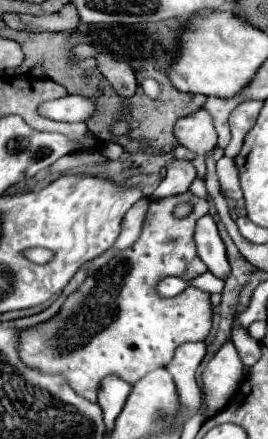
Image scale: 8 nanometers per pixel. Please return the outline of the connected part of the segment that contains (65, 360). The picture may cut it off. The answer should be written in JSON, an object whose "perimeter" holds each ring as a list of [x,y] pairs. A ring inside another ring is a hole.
{"perimeter":[[[190,191],[150,201],[138,241],[114,257],[114,267],[112,263],[104,265],[100,279],[90,275],[52,319],[18,333],[20,361],[44,375],[62,375],[78,395],[96,401],[96,389],[110,371],[128,379],[128,383],[136,383],[148,371],[166,367],[182,343],[204,341],[212,327],[210,295],[202,289],[186,287],[178,297],[164,299],[156,295],[154,285],[166,275],[196,279],[208,271],[196,255],[192,239],[196,219],[206,213],[208,201]],[[182,201],[194,203],[194,213],[186,219],[176,219],[172,209]]]}

